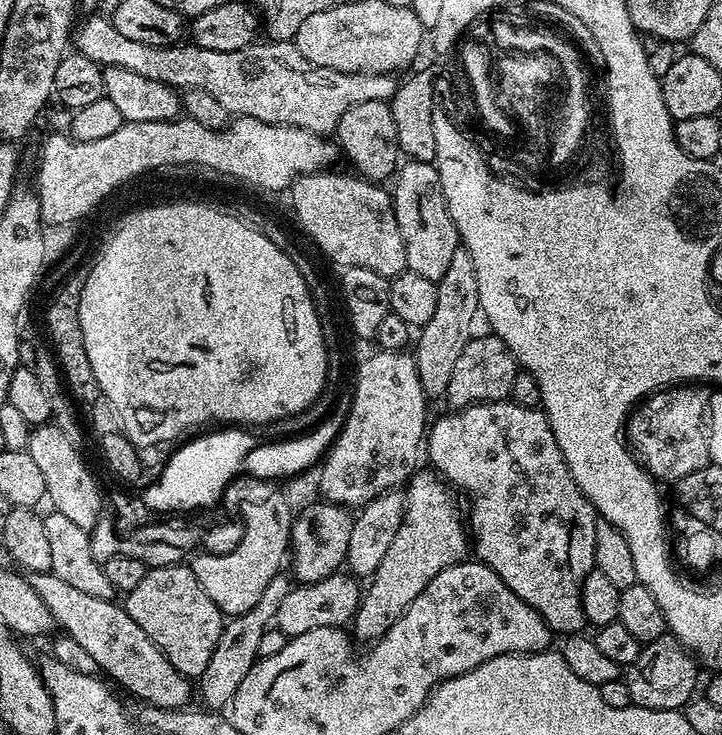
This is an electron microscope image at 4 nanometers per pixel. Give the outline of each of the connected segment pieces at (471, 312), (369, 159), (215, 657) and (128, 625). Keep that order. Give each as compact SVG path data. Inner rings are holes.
M464 247L454 250L450 267L446 270L446 274L442 274L442 278L436 281L436 289L438 302L434 306L434 314L430 322L426 322L426 326L419 329L414 340L416 369L425 390L432 390L432 388L447 390L450 386L450 374L454 374L454 365L474 335L472 323L475 322L476 316L478 320L480 312L478 280L474 274L472 259Z
M386 100L374 102L358 102L358 106L350 106L346 114L338 122L334 133L338 148L348 155L355 171L365 180L384 182L384 179L395 177L402 153L398 146L398 130L394 127L392 105ZM340 139L340 144L339 140Z
M277 574L270 582L270 586L266 586L266 590L262 590L262 598L258 598L258 602L253 608L246 610L240 616L231 617L225 623L222 634L218 638L218 646L214 646L214 654L210 654L210 663L198 678L198 700L200 696L201 702L204 703L201 705L205 709L227 709L232 703L238 686L242 686L242 678L246 678L246 674L250 674L250 670L258 659L258 645L262 634L275 621L278 606L282 606L282 598L286 598L286 594L294 587L293 581L287 575L285 576Z
M34 572L30 576L34 590L38 590L38 598L46 602L57 625L74 642L79 642L84 649L98 662L100 672L109 681L117 680L132 696L147 702L153 708L183 709L188 699L193 699L194 688L190 685L189 677L183 676L162 654L162 650L130 618L127 607L116 605L112 600L94 598L90 594L82 594L82 590L62 582L51 572Z

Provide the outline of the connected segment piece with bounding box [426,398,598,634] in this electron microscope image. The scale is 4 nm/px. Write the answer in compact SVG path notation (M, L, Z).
M511 399L489 400L483 404L471 404L468 408L457 408L448 410L445 416L440 416L431 421L430 427L427 429L426 436L434 436L434 442L440 442L444 446L444 442L452 442L452 444L464 444L466 438L476 438L480 442L476 442L478 448L482 448L486 444L488 454L478 454L476 456L476 466L472 466L472 482L476 488L471 488L466 494L468 500L472 500L472 509L467 509L466 524L470 529L470 544L474 549L475 559L480 563L490 566L490 570L494 570L494 574L498 574L498 578L502 578L502 582L506 582L506 586L510 586L510 590L514 590L514 594L518 594L518 598L522 598L522 602L526 602L534 611L548 621L548 627L556 634L576 634L581 631L580 627L585 627L584 611L582 610L582 602L580 594L582 592L582 582L586 578L586 574L594 571L596 559L594 558L594 526L598 519L598 513L593 508L587 498L582 494L582 490L574 482L574 478L570 474L570 470L564 461L562 450L558 450L558 442L554 438L554 434L548 425L548 419L544 417L540 408L527 408L526 406L518 406L513 404Z

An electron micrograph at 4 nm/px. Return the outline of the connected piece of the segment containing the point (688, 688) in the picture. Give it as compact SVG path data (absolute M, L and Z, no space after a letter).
M671 634L662 635L654 642L643 645L638 658L626 669L626 683L633 705L637 708L671 712L683 709L683 704L698 692L696 668L698 669L696 657Z

